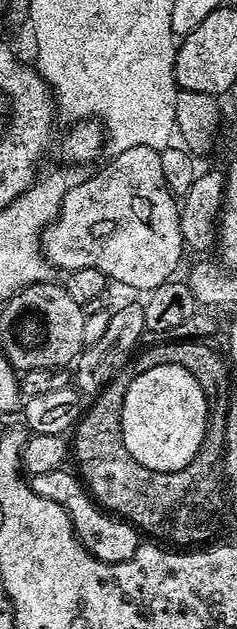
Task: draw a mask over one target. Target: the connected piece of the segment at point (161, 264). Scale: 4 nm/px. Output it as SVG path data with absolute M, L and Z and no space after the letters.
M131 147L116 154L110 165L97 174L86 176L67 195L57 212L57 218L41 234L41 252L57 271L94 269L103 271L110 282L126 285L129 289L158 289L174 276L181 261L181 215L178 202L163 179L161 154L151 147Z

